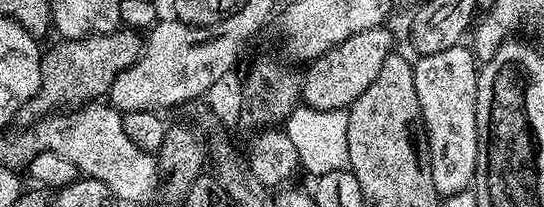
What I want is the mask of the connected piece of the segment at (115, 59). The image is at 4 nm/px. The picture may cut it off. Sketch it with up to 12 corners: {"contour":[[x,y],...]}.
{"contour":[[142,36],[63,39],[40,56],[40,92],[79,107],[136,63]]}

